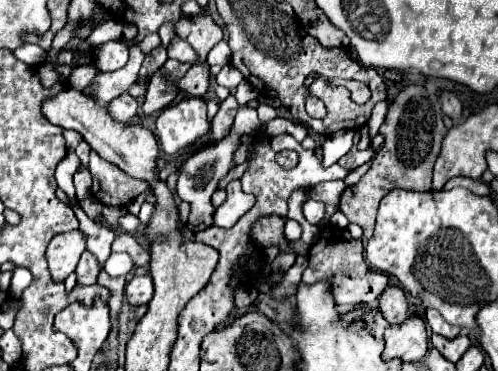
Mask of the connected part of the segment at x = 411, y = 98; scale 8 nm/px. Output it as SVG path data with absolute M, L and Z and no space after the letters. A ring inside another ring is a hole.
M419 83L405 85L399 91L399 95L391 101L379 133L385 135L385 143L371 159L371 169L361 177L357 185L347 187L341 197L341 213L349 219L349 223L357 223L363 227L363 239L369 239L373 235L373 221L377 215L377 207L389 191L397 187L409 191L431 189L433 161L447 133L447 127L443 125L443 111L439 97L429 93Z

